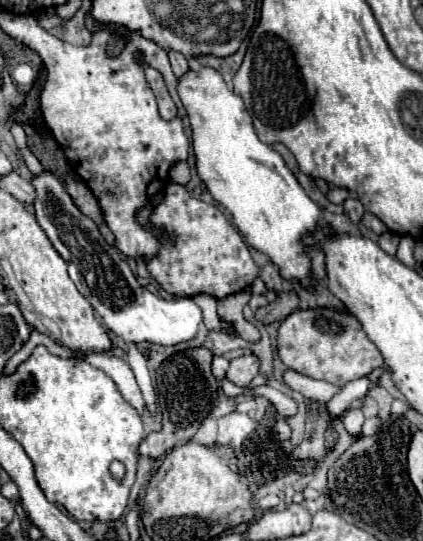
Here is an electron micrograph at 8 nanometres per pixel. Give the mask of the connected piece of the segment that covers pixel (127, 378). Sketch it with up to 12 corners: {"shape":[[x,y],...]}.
{"shape":[[110,354],[84,360],[102,368],[114,380],[124,400],[144,412],[140,388],[126,360]]}

